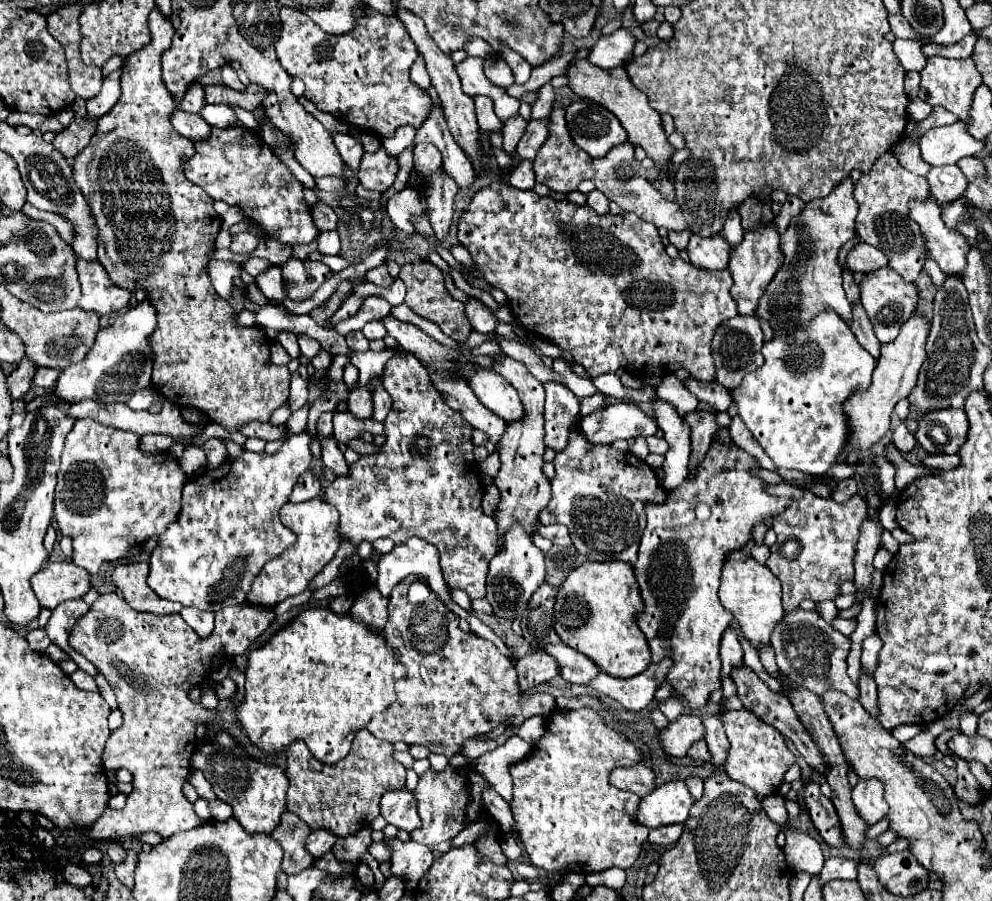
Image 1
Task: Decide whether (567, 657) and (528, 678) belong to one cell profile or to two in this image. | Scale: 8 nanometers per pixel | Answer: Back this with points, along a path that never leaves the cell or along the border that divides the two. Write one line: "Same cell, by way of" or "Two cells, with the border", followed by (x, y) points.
Two cells, with the border (539, 648), (543, 652), (546, 652), (546, 655), (549, 655), (550, 659), (554, 659), (554, 663), (557, 663), (558, 674)

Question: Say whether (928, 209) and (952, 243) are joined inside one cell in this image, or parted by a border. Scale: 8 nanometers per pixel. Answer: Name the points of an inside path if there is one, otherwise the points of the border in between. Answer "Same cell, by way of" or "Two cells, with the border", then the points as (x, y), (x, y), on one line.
Same cell, by way of (935, 227)

